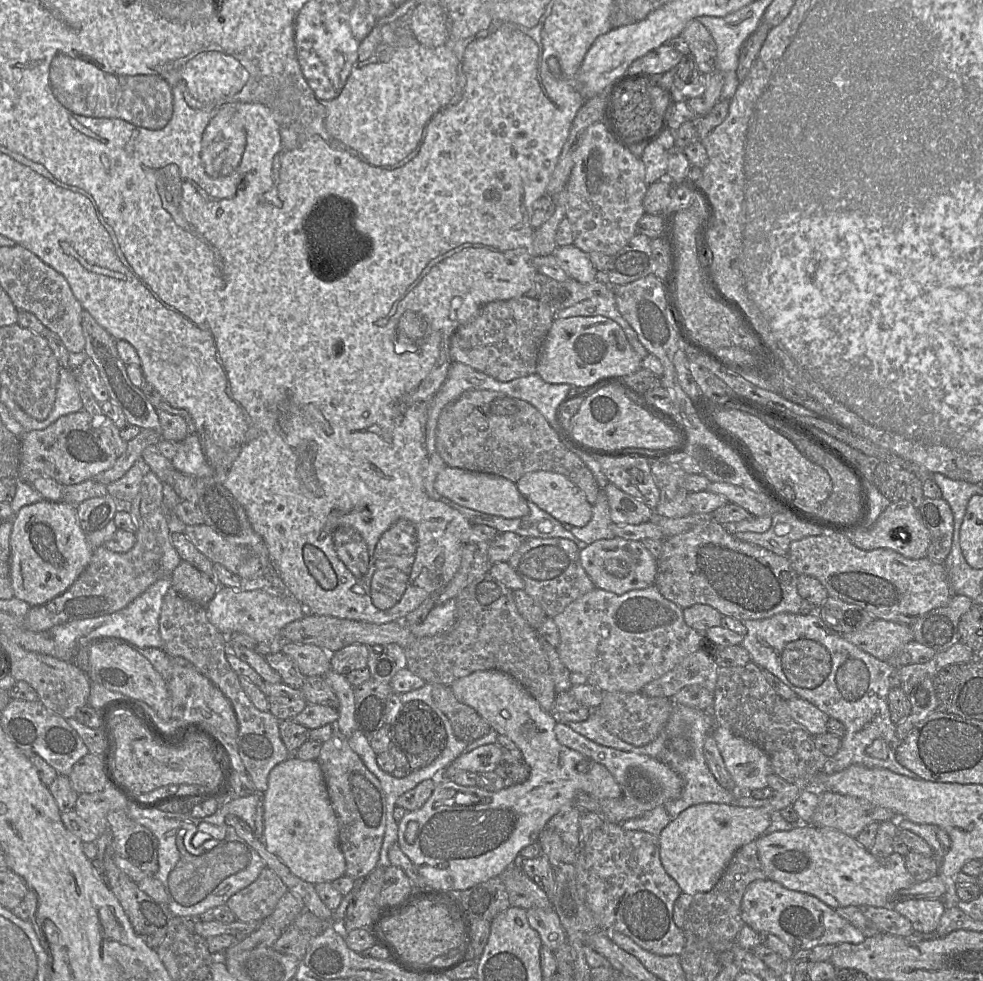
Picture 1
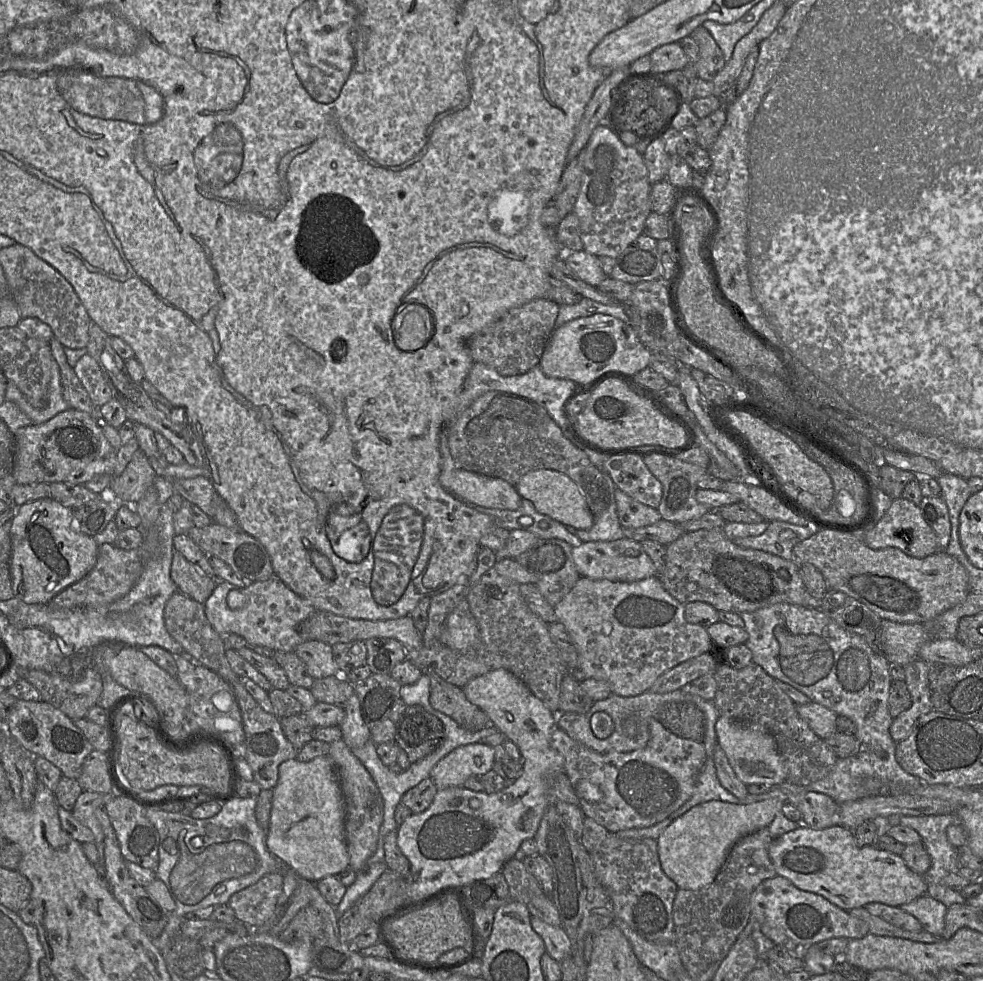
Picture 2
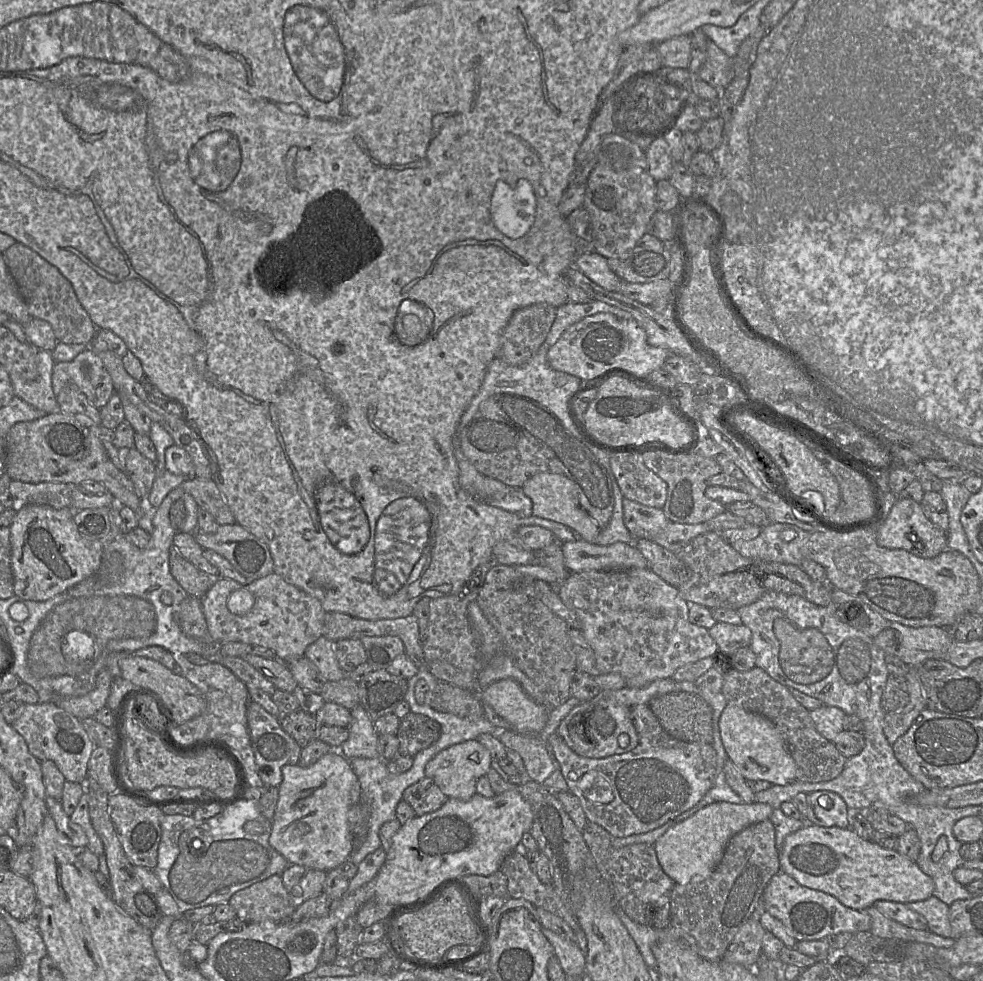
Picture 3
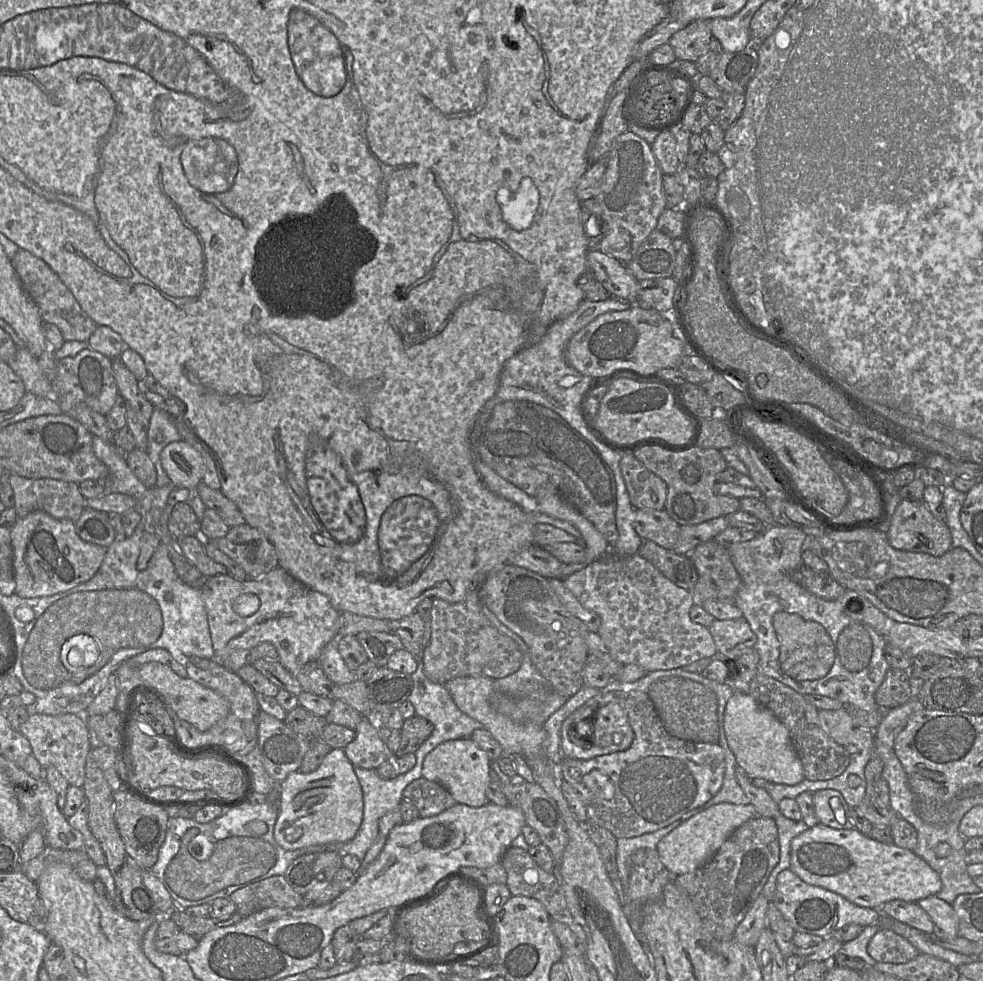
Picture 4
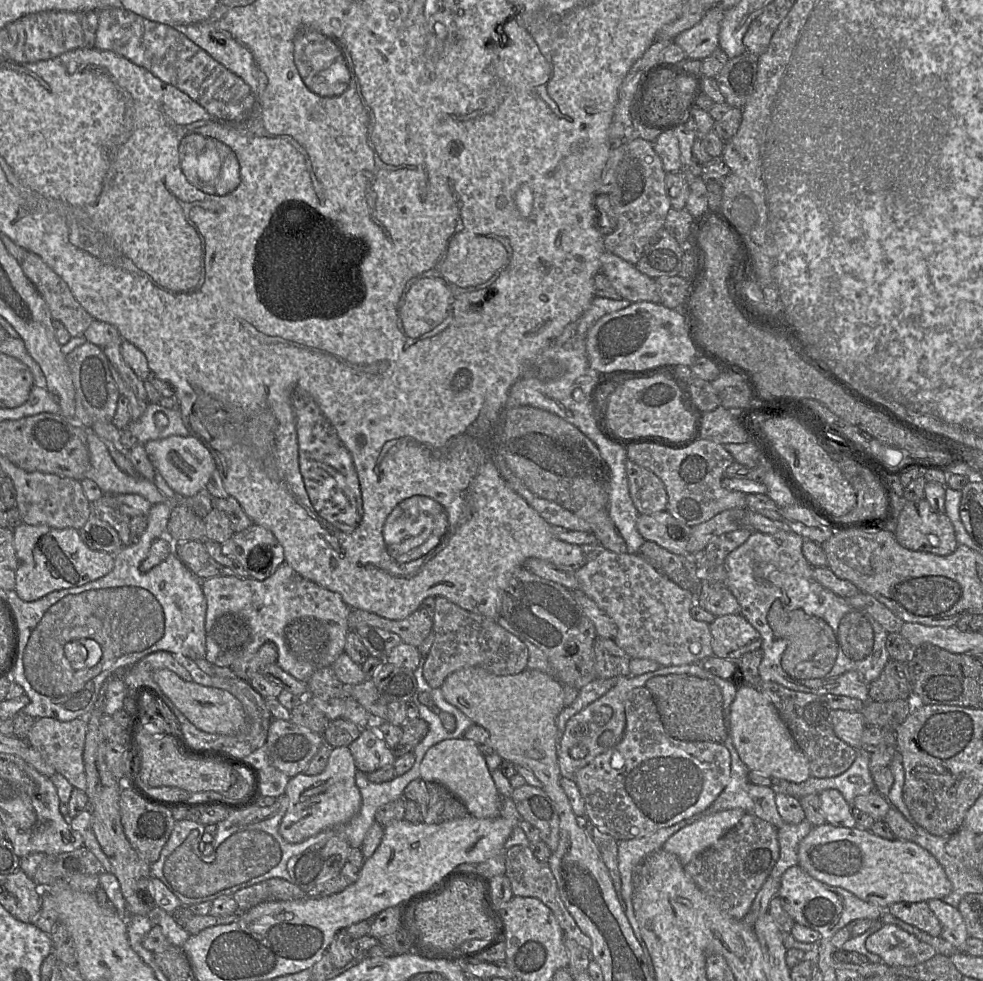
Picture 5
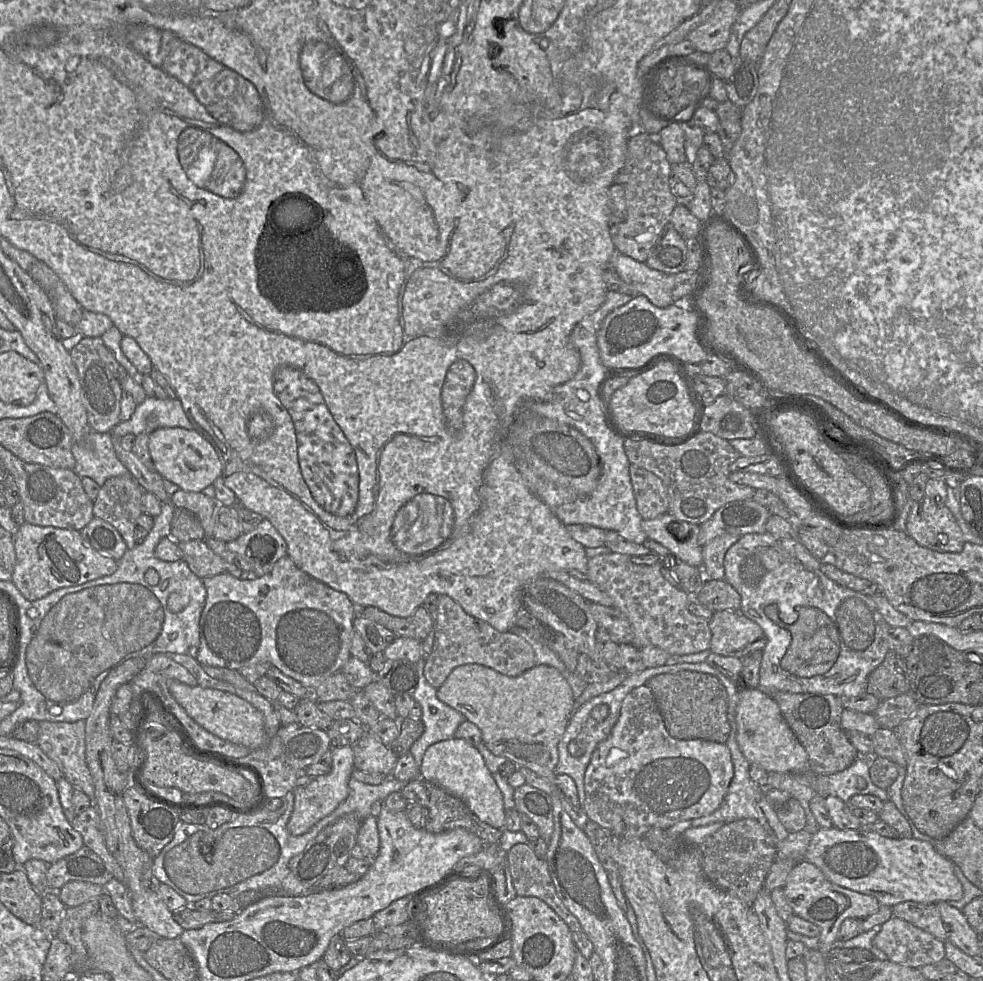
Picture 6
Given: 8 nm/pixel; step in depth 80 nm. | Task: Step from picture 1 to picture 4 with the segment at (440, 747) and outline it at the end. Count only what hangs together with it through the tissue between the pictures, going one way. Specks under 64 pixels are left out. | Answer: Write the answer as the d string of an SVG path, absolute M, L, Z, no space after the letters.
M414 715L405 719L400 730L400 743L397 750L392 753L392 759L415 753L431 735L433 729L433 724L424 717Z

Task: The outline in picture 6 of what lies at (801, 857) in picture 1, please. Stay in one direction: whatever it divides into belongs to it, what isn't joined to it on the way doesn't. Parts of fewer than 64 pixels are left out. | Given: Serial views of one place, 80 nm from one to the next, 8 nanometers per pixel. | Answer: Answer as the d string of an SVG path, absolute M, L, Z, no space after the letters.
M835 827L821 828L812 836L805 853L805 860L817 866L832 883L875 897L882 906L913 901L922 904L958 901L964 890L955 874L955 864L941 853L932 843L911 838L891 839L870 830L842 830Z

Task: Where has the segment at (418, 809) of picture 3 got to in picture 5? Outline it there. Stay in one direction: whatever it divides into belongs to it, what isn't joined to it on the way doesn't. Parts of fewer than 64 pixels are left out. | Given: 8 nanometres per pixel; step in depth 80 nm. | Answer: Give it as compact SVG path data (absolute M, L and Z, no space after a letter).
M421 778L411 781L403 796L419 806L422 821L426 824L439 824L471 815L465 805L444 786Z

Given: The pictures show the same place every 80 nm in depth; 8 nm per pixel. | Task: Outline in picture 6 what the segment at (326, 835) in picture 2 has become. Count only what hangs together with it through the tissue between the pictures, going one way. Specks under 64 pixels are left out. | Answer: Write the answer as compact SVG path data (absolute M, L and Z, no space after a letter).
M351 746L332 748L332 769L329 774L317 777L305 775L298 779L294 793L294 807L287 823L287 831L299 836L309 831L322 818L331 814L349 794L348 782L354 770L354 753Z

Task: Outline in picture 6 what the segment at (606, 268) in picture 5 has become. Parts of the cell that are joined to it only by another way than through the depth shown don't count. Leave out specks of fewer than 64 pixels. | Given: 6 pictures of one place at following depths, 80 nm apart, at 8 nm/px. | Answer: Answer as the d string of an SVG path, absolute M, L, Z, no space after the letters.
M615 252L610 267L622 280L632 286L636 294L646 296L657 307L665 308L674 303L671 293L671 277L650 268L625 254Z

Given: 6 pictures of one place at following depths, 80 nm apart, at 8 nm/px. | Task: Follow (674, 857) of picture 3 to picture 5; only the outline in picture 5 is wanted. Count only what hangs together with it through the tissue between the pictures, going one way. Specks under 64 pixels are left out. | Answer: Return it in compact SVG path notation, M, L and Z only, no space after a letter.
M735 808L709 815L676 832L662 848L676 855L685 866L736 826L745 814L744 810Z

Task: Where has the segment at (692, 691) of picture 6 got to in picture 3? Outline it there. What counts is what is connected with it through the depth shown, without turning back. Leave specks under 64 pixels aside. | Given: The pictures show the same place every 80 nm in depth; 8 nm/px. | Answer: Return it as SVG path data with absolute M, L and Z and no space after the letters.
M671 692L653 697L649 706L672 737L694 743L713 743L713 709L702 696Z

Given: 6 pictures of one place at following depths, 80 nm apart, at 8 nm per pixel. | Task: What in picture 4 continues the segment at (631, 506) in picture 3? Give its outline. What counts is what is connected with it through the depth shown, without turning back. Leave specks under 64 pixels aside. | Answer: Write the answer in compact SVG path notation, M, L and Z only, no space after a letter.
M636 509L633 527L643 540L651 540L672 550L679 538L681 525L665 510Z

